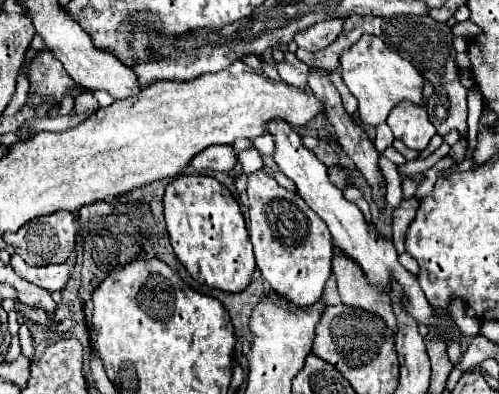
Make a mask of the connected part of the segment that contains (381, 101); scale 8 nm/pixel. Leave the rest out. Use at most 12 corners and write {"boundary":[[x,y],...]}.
{"boundary":[[378,37],[342,55],[358,117],[384,123],[404,99],[424,105],[424,77]]}

